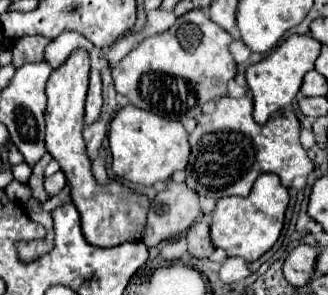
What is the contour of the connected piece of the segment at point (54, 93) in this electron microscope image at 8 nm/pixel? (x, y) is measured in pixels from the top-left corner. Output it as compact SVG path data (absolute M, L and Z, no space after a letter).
M76 50L66 64L52 72L46 84L46 150L60 164L60 170L66 174L70 198L80 212L82 234L88 244L96 248L112 248L124 242L140 242L146 226L146 212L150 206L148 196L134 192L118 180L108 180L106 184L100 184L92 174L92 160L86 152L86 142L82 138L88 74L90 60L84 50Z

